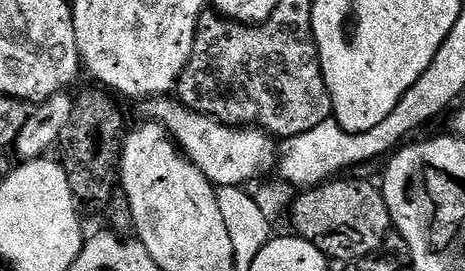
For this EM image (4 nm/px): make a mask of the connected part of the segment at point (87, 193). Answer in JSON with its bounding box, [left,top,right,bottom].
[59,87,127,210]

